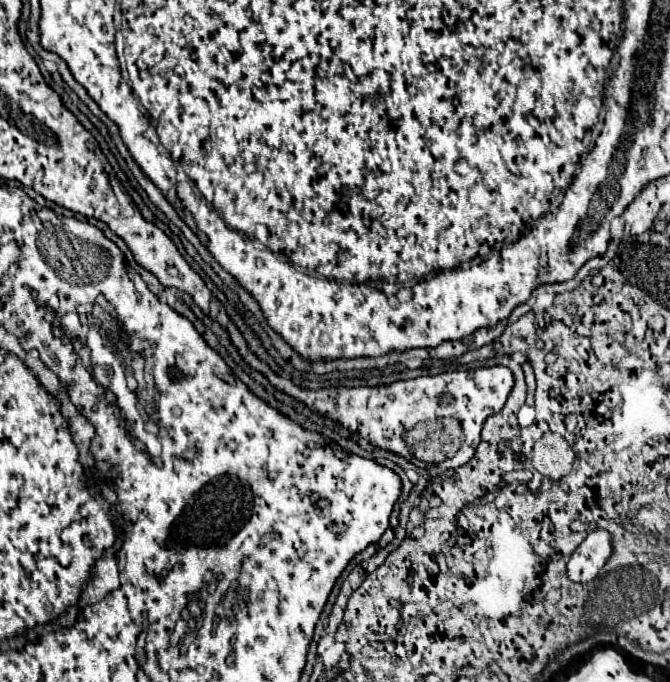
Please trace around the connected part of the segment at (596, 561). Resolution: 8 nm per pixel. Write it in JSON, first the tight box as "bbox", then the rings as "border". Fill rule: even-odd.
{"bbox":[567,530,611,582],"border":[[[593,530],[577,546],[567,564],[567,574],[575,582],[591,582],[611,554],[611,536],[605,530]]]}

